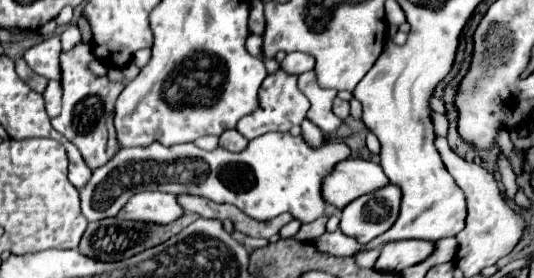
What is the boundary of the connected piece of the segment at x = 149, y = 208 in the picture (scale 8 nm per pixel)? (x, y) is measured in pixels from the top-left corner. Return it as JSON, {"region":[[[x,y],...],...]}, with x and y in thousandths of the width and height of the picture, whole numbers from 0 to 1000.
{"region":[[[262,691],[251,698],[236,741],[217,777],[221,791],[258,791],[258,799],[296,799],[318,806],[345,777],[345,748],[330,727],[326,698],[307,691]]]}

